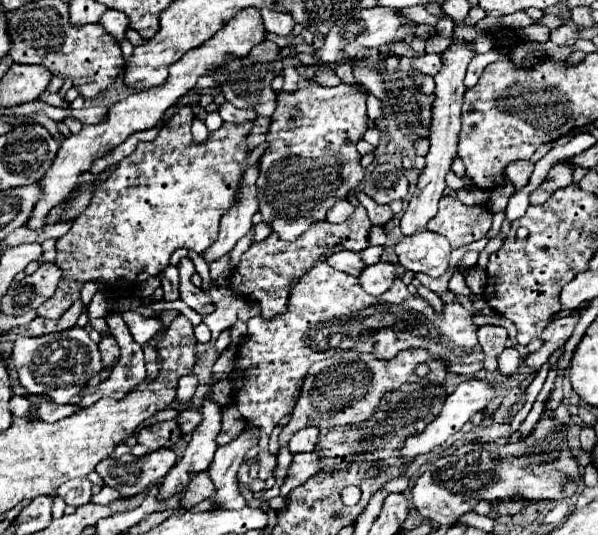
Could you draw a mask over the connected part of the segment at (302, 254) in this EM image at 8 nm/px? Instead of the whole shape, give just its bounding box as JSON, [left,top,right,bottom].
[230,205,370,319]

